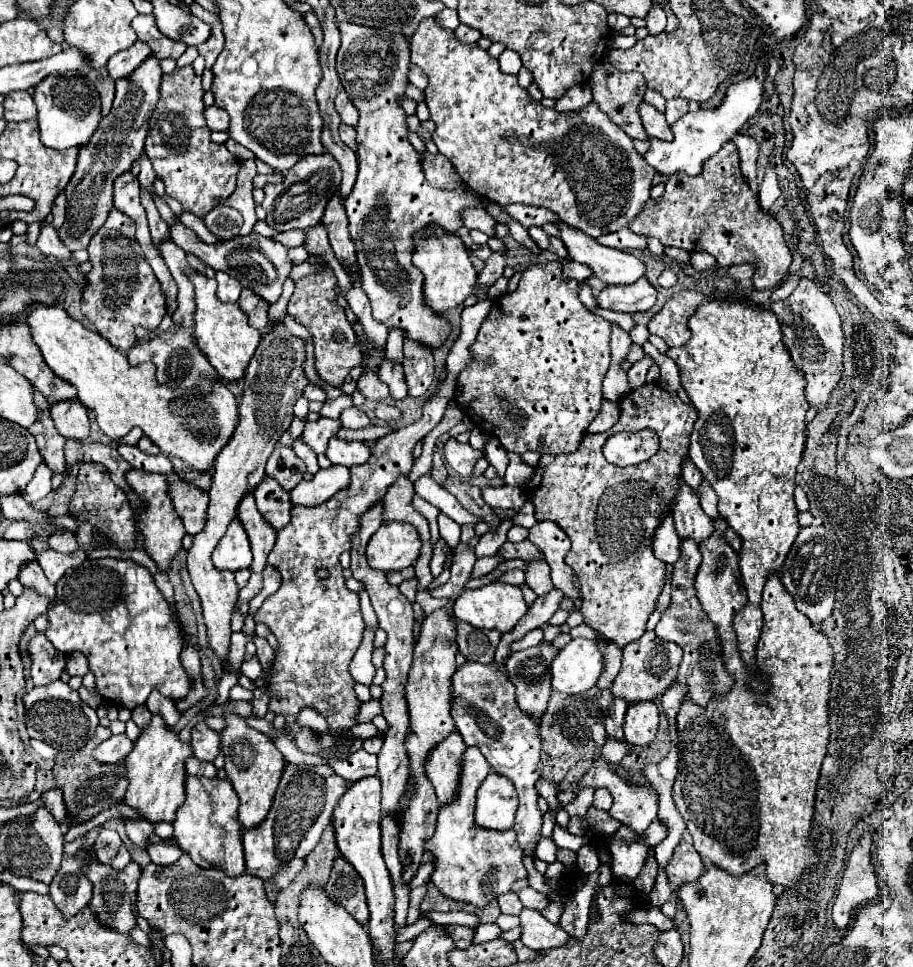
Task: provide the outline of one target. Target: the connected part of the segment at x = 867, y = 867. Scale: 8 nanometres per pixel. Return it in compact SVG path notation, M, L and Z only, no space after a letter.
M865 833L855 845L843 871L839 893L833 903L833 921L839 929L845 929L849 925L855 909L879 895L879 879L873 871L871 846L872 837Z

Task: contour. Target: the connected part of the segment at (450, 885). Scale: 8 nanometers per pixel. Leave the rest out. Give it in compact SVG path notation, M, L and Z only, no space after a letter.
M469 746L461 759L461 777L459 791L451 803L439 805L437 831L425 843L425 853L433 857L431 883L449 899L463 901L475 907L485 907L497 895L511 891L517 879L527 877L527 871L521 863L521 847L515 843L515 831L487 831L475 823L475 793L481 781L489 775L491 767L483 753L475 746Z

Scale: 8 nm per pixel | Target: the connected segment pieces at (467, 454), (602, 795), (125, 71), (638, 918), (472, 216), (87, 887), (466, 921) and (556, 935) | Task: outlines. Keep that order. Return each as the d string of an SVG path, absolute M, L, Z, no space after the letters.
M449 439L443 451L451 469L463 479L469 479L473 475L473 465L481 459L481 451L475 451L469 443L459 443L457 439Z
M595 789L595 797L593 797L593 807L597 809L603 809L603 811L609 811L611 809L611 803L613 803L613 795L609 793L609 789Z
M135 41L133 47L125 49L125 51L119 51L117 55L113 55L107 63L107 71L113 79L119 79L119 77L127 77L143 59L147 59L151 55L151 49L147 47L147 43L143 41Z
M647 907L647 909L639 909L637 913L631 913L629 917L633 917L631 923L641 923L641 921L647 921L651 925L655 925L659 931L663 929L675 929L675 919L669 919L661 913L661 909L657 907Z
M467 207L461 213L461 221L463 221L463 227L467 227L467 229L479 229L479 231L487 233L489 237L495 235L493 227L497 221L483 207Z
M75 857L63 859L51 883L49 895L67 919L89 905L93 887L91 881L83 875L83 859L75 859Z
M430 911L427 913L422 913L421 916L429 918L432 923L437 925L457 924L476 928L480 924L480 920L475 914L463 911L447 913Z
M523 909L521 915L521 943L529 949L551 949L551 947L559 947L565 945L565 941L569 939L569 935L559 929L559 925L549 923L539 911L531 911L531 909Z

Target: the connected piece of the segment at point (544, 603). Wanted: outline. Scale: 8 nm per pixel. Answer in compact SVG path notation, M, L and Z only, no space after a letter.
M551 589L547 595L539 595L535 599L535 603L529 607L529 611L525 613L525 617L519 621L519 625L515 627L515 631L509 631L507 635L501 637L501 643L499 643L497 653L495 653L495 663L505 663L505 659L511 653L509 651L511 641L521 639L531 629L543 627L551 619L551 615L559 609L561 599L563 599L563 593L559 589Z

